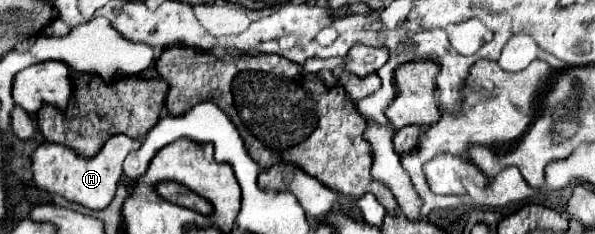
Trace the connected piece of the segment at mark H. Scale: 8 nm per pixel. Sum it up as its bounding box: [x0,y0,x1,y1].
[32,134,142,210]

